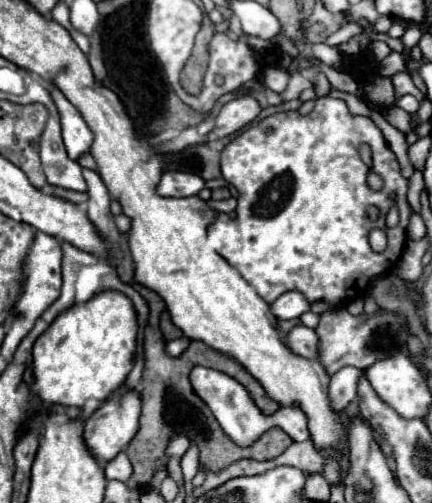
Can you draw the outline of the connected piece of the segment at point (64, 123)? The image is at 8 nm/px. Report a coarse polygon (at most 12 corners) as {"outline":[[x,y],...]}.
{"outline":[[49,85],[69,159],[91,151],[93,133],[79,111]]}

